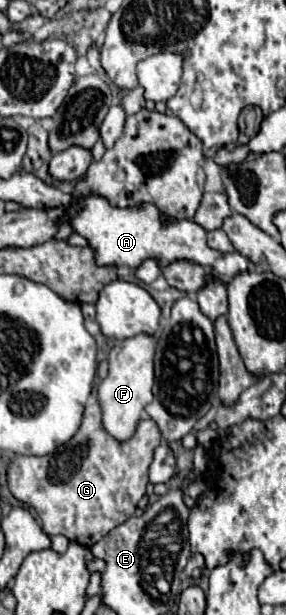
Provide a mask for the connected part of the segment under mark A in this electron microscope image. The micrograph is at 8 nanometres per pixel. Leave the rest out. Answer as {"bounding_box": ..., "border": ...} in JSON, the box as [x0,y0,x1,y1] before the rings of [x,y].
{"bounding_box":[69,196,257,282],"border":[[[89,196],[85,200],[77,202],[79,212],[69,218],[73,224],[73,230],[89,240],[89,246],[95,252],[97,264],[111,264],[121,266],[127,264],[133,270],[145,260],[155,258],[161,266],[167,266],[173,260],[185,258],[191,262],[197,262],[201,266],[211,266],[225,282],[229,282],[239,270],[255,270],[257,266],[243,254],[229,252],[223,254],[219,250],[213,250],[207,246],[205,230],[197,226],[193,220],[181,220],[181,222],[169,222],[167,228],[161,224],[159,210],[153,204],[145,204],[141,208],[113,208],[109,202],[101,196]]]}

